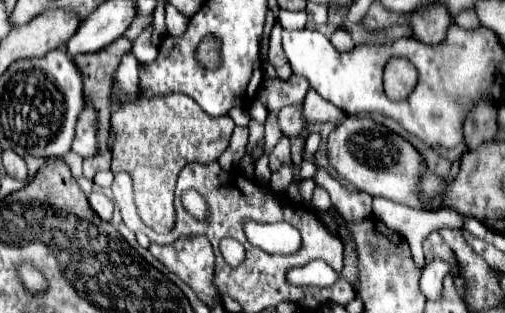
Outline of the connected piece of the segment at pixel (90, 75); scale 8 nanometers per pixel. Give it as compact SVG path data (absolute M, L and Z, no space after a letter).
M122 36L100 52L82 54L80 62L78 56L74 58L74 62L84 74L84 94L90 96L98 112L100 152L108 150L106 142L108 142L108 126L112 114L112 76L116 74L120 60L126 52L132 52L132 40Z

